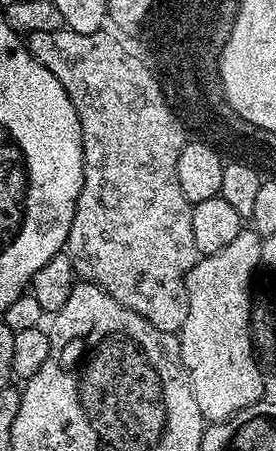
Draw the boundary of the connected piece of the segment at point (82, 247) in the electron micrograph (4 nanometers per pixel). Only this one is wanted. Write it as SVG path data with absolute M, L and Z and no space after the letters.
M66 28L55 31L37 32L33 31L26 35L27 51L57 80L61 80L61 88L73 100L73 108L77 108L77 120L81 124L81 144L83 145L83 183L81 192L77 196L77 204L73 212L73 224L69 228L67 245L65 252L72 261L74 273L84 282L91 282L95 286L100 286L117 304L121 304L127 310L137 312L137 316L145 316L153 328L161 328L161 332L169 332L178 335L181 327L185 324L187 315L187 296L184 290L184 283L187 280L187 273L195 267L197 259L200 257L198 248L193 244L193 203L187 199L185 192L181 192L181 180L177 180L177 159L181 156L181 148L185 144L185 138L180 134L179 126L176 125L175 117L171 117L165 109L160 108L158 103L159 90L155 90L155 82L151 82L151 74L139 66L139 62L133 57L134 49L125 48L113 35L108 32L97 34L86 34L85 32L73 32Z

